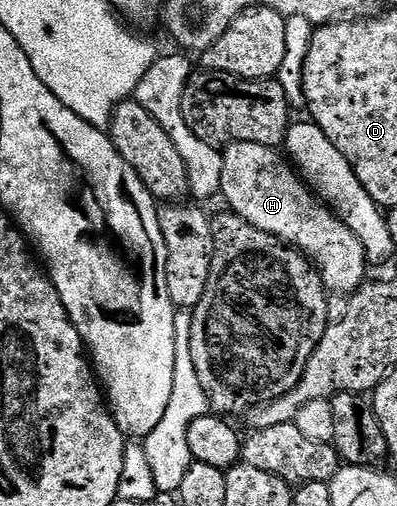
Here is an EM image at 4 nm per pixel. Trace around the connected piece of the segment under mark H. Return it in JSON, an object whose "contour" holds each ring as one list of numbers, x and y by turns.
{"contour":[[254,143,228,144,223,151,223,185,220,198,229,202,228,210,232,214,243,216,248,223,255,225,255,229,263,229,263,233,271,233,290,247,296,247,317,268,330,292,352,293,366,282,367,260,359,237,355,237,355,233,347,229,347,225,337,216,336,211,326,206,310,190,280,150]]}

